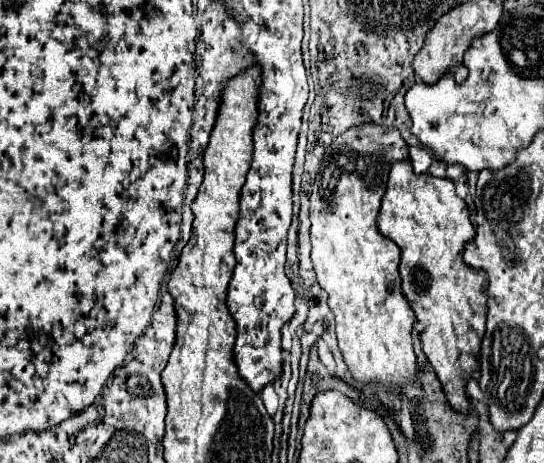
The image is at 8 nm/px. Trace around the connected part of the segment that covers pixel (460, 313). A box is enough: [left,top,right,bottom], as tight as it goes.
[378,159,486,413]

